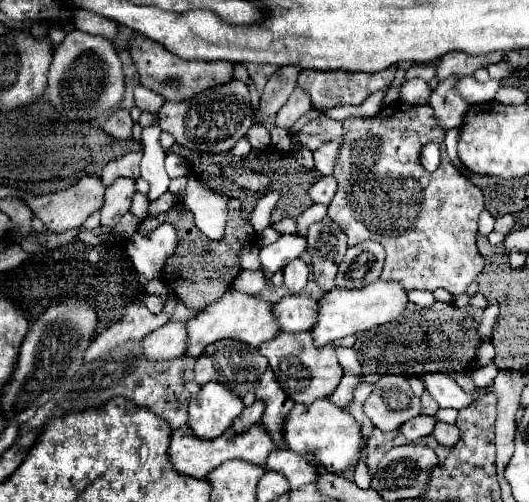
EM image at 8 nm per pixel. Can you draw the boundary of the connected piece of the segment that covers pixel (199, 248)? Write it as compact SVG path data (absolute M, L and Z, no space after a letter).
M228 199L226 231L224 231L224 237L218 241L208 239L196 227L192 211L182 201L178 201L176 205L172 205L166 213L162 213L158 217L146 217L138 227L138 233L148 235L162 223L170 223L174 229L178 229L178 247L176 247L174 255L166 261L166 267L164 267L166 285L178 295L178 299L182 303L186 303L192 309L204 309L206 305L218 301L224 295L224 291L230 289L234 277L240 273L240 263L238 263L240 245L256 241L256 233L254 233L250 221L244 221L240 217L240 199Z

